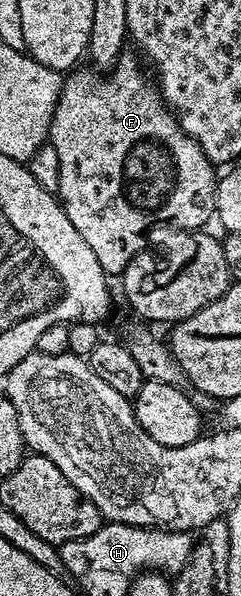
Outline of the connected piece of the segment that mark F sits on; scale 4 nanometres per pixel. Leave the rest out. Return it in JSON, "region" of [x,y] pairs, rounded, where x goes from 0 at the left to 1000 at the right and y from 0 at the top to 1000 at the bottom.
{"region":[[[531,87],[506,89],[498,99],[481,102],[481,112],[436,124],[382,114],[361,114],[365,117],[303,116],[261,133],[241,174],[224,181],[224,195],[199,216],[207,247],[216,245],[220,255],[232,257],[228,324],[266,347],[290,376],[307,376],[307,383],[324,383],[324,396],[340,396],[340,403],[357,403],[357,409],[373,409],[390,430],[407,430],[407,443],[423,443],[432,458],[452,463],[506,458],[560,436],[564,424],[593,413],[606,413],[606,394],[635,379],[693,376],[734,386],[826,386],[859,381],[863,371],[884,371],[896,356],[905,292],[900,287],[880,287],[892,285],[888,273],[846,260],[822,240],[763,223],[763,218],[747,213],[747,203],[730,200],[726,190],[689,176],[660,149],[635,139],[631,144],[614,139],[610,128],[581,119],[577,107],[535,91]]]}

